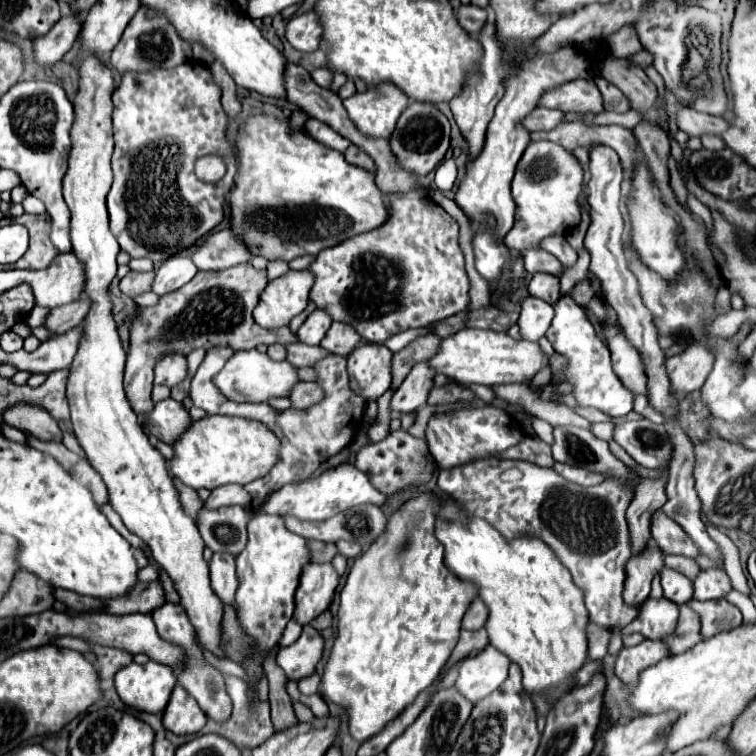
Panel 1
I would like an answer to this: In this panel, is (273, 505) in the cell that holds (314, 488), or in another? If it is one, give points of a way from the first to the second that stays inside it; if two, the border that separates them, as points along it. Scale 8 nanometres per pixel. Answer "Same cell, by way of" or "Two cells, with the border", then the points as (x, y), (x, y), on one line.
Same cell, by way of (276, 503)

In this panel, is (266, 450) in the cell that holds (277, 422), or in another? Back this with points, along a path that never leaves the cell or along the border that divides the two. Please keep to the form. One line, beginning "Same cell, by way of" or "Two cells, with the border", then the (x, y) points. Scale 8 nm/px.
Two cells, with the border (249, 419), (260, 421), (263, 425), (266, 425), (266, 428), (271, 429), (280, 441), (278, 461), (273, 465), (269, 473), (262, 478)

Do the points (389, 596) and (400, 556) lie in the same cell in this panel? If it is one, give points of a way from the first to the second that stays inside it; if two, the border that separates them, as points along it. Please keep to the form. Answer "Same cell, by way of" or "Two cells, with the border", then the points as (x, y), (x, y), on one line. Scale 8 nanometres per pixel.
Same cell, by way of (387, 596)

